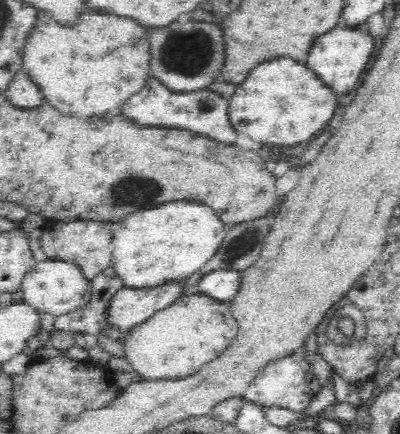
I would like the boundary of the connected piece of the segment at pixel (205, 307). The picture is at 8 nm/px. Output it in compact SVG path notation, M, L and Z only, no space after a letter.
M198 293L182 294L167 308L125 333L124 358L145 380L179 380L221 356L237 336L237 328L229 303Z

